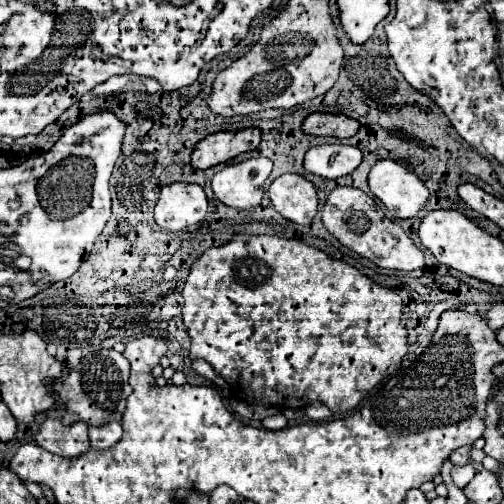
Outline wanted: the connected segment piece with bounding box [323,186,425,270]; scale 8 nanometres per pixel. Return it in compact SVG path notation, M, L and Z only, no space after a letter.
M337 186L331 190L323 206L325 228L347 248L369 258L373 264L389 270L419 270L425 266L425 254L413 244L409 234L395 222L391 222L375 206L375 200L363 190L353 186Z

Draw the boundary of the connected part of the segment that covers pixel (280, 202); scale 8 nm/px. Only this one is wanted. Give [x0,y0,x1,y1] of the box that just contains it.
[269,174,317,224]

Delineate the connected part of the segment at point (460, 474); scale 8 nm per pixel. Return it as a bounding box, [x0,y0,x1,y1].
[451,462,476,488]

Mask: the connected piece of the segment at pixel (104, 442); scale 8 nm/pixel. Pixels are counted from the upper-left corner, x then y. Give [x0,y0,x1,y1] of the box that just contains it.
[89,422,123,450]

